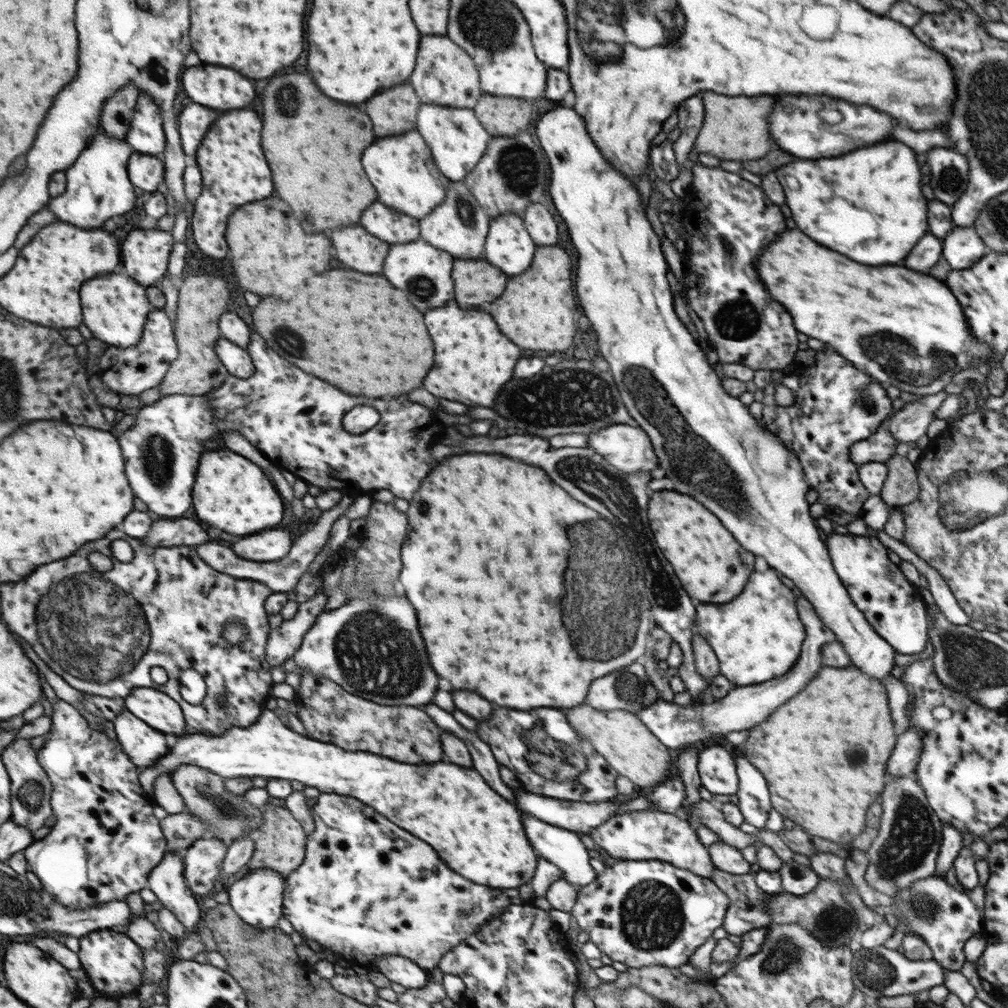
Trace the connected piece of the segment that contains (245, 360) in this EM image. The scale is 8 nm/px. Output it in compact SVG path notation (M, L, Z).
M221 337L217 343L216 351L231 375L237 378L251 378L256 373L252 355L237 343Z

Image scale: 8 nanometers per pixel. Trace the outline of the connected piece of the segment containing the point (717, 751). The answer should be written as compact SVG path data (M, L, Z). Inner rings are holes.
M721 746L701 750L697 754L700 785L713 794L733 794L738 789L735 757Z

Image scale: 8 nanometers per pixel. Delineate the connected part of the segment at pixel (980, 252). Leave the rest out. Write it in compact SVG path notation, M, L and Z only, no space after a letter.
M952 228L953 234L943 238L945 260L952 270L964 270L976 265L988 249L973 228Z

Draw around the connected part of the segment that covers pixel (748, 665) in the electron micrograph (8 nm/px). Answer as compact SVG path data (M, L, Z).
M767 570L763 574L753 572L753 582L749 582L749 586L733 602L719 604L717 608L715 604L703 606L701 602L697 602L695 610L697 610L697 618L695 618L693 634L701 634L709 642L709 646L713 646L713 652L717 654L717 660L721 662L720 674L734 687L751 686L771 680L775 676L781 676L793 666L793 662L799 656L799 648L805 638L805 632L795 612L795 594L791 594L779 582L773 570Z

